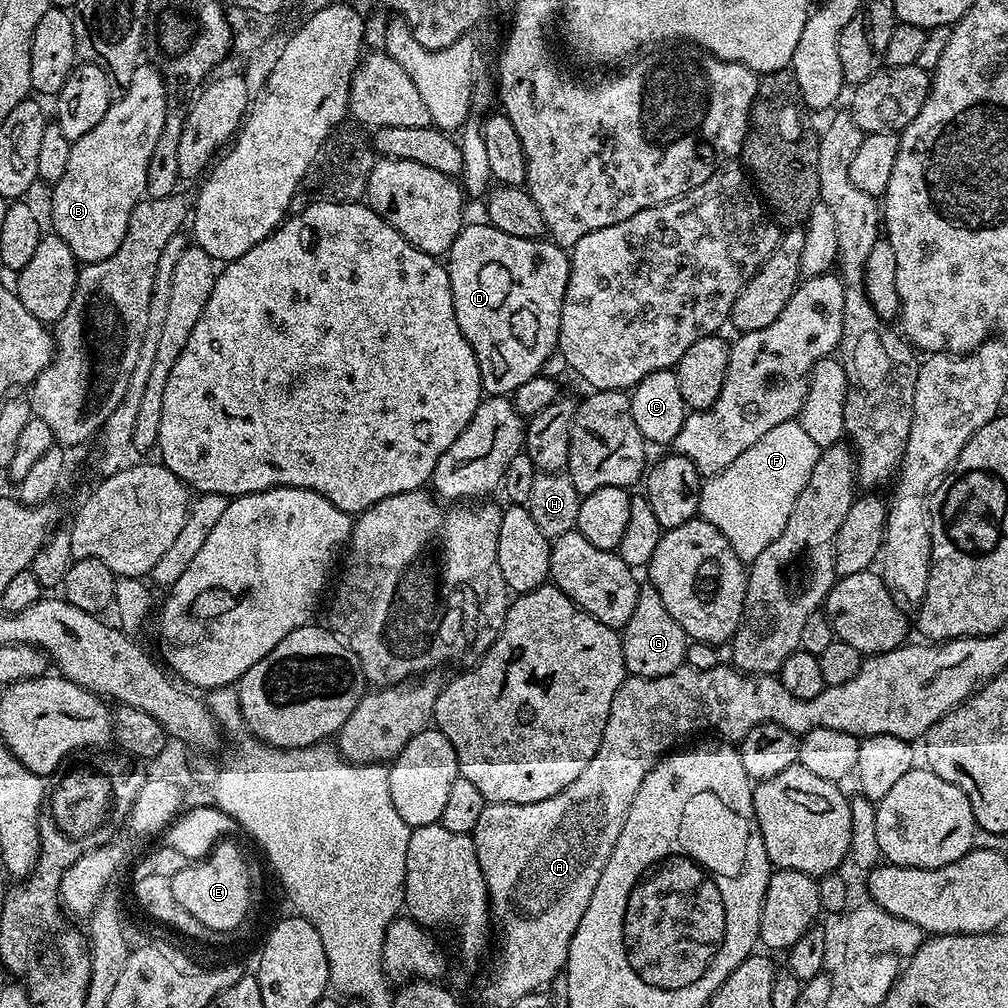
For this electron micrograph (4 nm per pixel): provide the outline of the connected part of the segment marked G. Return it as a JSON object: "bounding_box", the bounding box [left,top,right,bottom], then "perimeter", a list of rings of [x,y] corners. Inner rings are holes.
{"bounding_box":[620,586,689,678],"perimeter":[[[651,586],[641,587],[638,602],[634,602],[634,614],[630,614],[630,622],[626,622],[620,632],[625,673],[642,678],[668,676],[678,671],[685,663],[689,643],[688,635],[684,633],[682,626],[674,622],[662,598],[658,598],[658,590]]]}

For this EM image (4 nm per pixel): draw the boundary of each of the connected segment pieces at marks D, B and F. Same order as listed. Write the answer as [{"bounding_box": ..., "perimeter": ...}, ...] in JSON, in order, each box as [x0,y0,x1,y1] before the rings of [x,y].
[{"bounding_box":[446,222,570,397],"perimeter":[[[487,222],[470,224],[461,227],[460,233],[454,238],[452,248],[446,253],[446,267],[448,277],[450,278],[450,290],[454,298],[454,314],[458,318],[458,326],[462,330],[466,342],[470,342],[474,354],[478,358],[484,392],[488,396],[507,397],[509,394],[515,394],[518,386],[522,386],[522,382],[530,382],[530,378],[541,375],[545,371],[544,363],[551,358],[552,352],[554,356],[554,353],[557,351],[558,341],[560,339],[560,311],[562,310],[562,302],[564,301],[566,286],[568,285],[570,256],[559,244],[553,244],[551,239],[548,238],[538,240],[514,238],[514,234],[506,234],[502,230],[495,228],[493,224]]]},{"bounding_box":[51,64,170,265],"perimeter":[[[148,64],[136,65],[134,78],[123,89],[124,97],[113,99],[102,122],[72,141],[66,174],[51,185],[51,231],[70,246],[81,265],[102,262],[102,258],[114,255],[118,246],[122,246],[122,238],[126,238],[126,226],[134,206],[145,195],[150,154],[154,154],[162,126],[170,118],[169,85],[160,69]]]},{"bounding_box":[699,419,821,562],"perimeter":[[[795,419],[766,430],[750,450],[738,454],[717,476],[704,480],[699,515],[724,535],[740,560],[750,562],[758,558],[786,530],[790,510],[794,510],[794,502],[798,502],[798,494],[802,494],[802,486],[806,486],[821,451]]]}]

